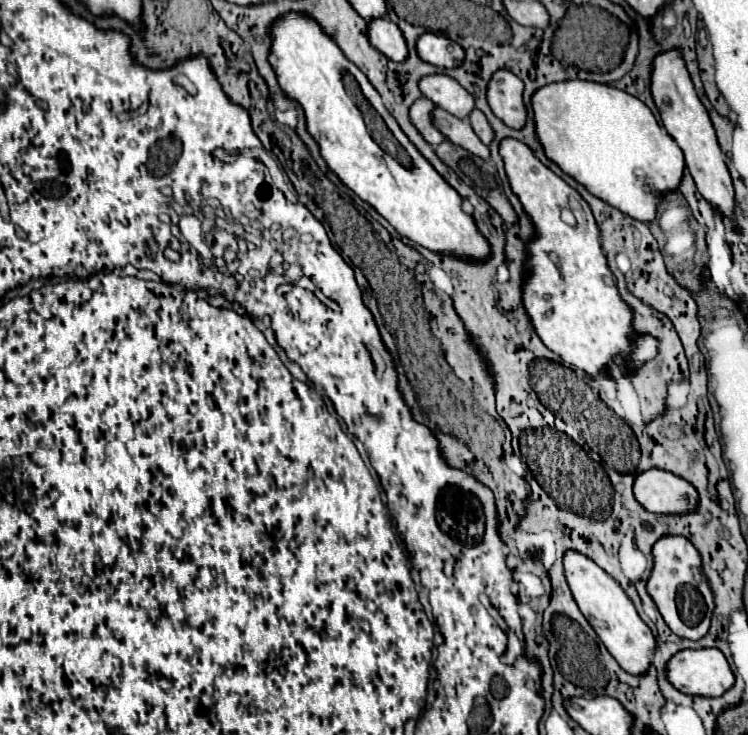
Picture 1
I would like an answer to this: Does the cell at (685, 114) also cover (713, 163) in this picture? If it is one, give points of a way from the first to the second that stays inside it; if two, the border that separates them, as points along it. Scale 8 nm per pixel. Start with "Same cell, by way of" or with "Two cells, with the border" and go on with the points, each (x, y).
Same cell, by way of (695, 141)

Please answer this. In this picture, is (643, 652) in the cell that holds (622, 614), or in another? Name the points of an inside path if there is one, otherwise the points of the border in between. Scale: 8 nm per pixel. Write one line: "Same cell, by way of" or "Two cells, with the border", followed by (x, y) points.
Same cell, by way of (633, 633)

